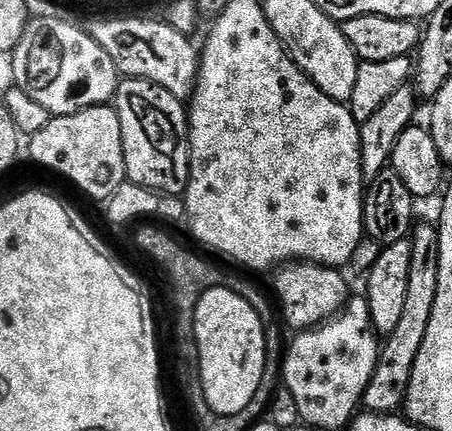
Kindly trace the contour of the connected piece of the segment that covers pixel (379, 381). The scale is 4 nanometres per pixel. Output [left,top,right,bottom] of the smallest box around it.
[360,224,436,415]

